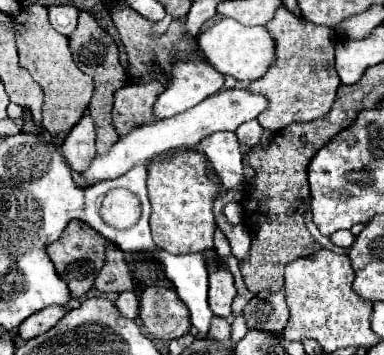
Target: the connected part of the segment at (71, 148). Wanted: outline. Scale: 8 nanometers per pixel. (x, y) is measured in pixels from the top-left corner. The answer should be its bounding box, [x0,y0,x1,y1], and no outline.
[62,114,96,172]

